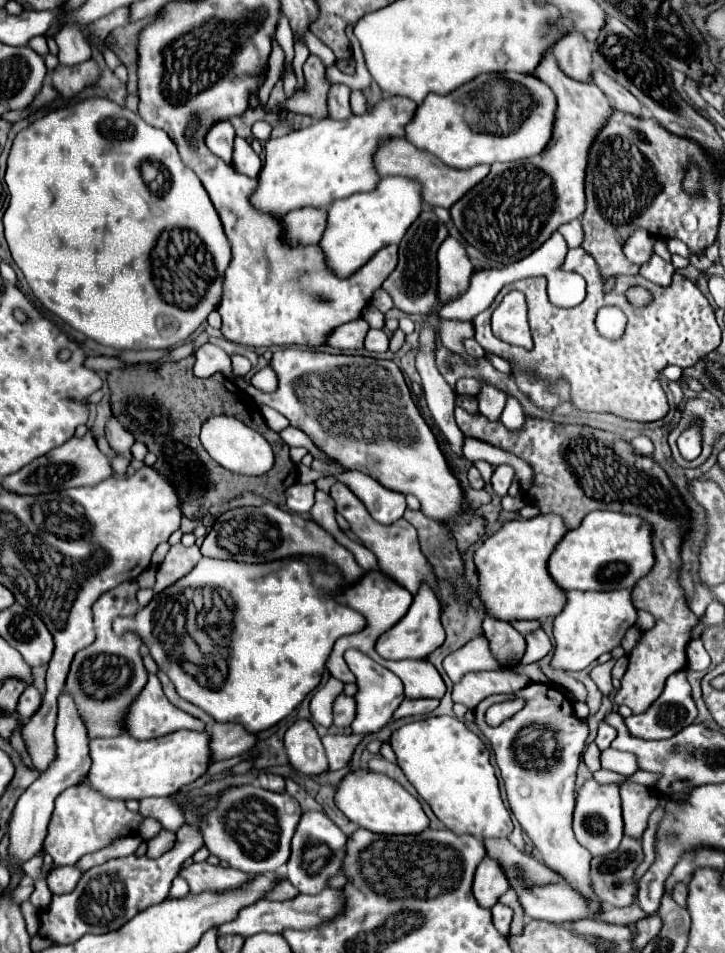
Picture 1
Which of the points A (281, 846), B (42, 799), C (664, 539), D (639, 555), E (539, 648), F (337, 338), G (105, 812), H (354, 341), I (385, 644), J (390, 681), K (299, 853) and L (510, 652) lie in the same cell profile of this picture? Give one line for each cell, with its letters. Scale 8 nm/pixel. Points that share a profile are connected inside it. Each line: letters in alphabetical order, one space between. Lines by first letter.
A
B
C
D
E
F H
G
I
J
K
L

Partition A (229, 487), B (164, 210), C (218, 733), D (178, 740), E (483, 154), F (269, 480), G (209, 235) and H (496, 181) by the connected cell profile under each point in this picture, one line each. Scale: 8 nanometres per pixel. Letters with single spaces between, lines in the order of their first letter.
A F
B G
C
D
E
H

